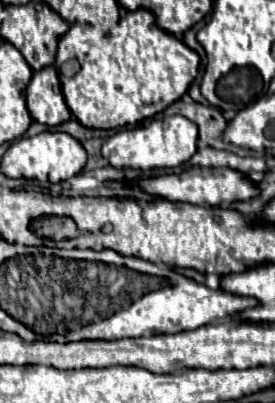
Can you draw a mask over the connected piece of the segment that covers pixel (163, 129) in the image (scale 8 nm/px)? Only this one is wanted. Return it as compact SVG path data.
M181 114L165 116L159 120L151 120L143 126L121 130L115 136L107 138L101 154L115 168L133 168L133 170L153 170L153 168L175 168L193 158L197 152L197 126L189 118Z

